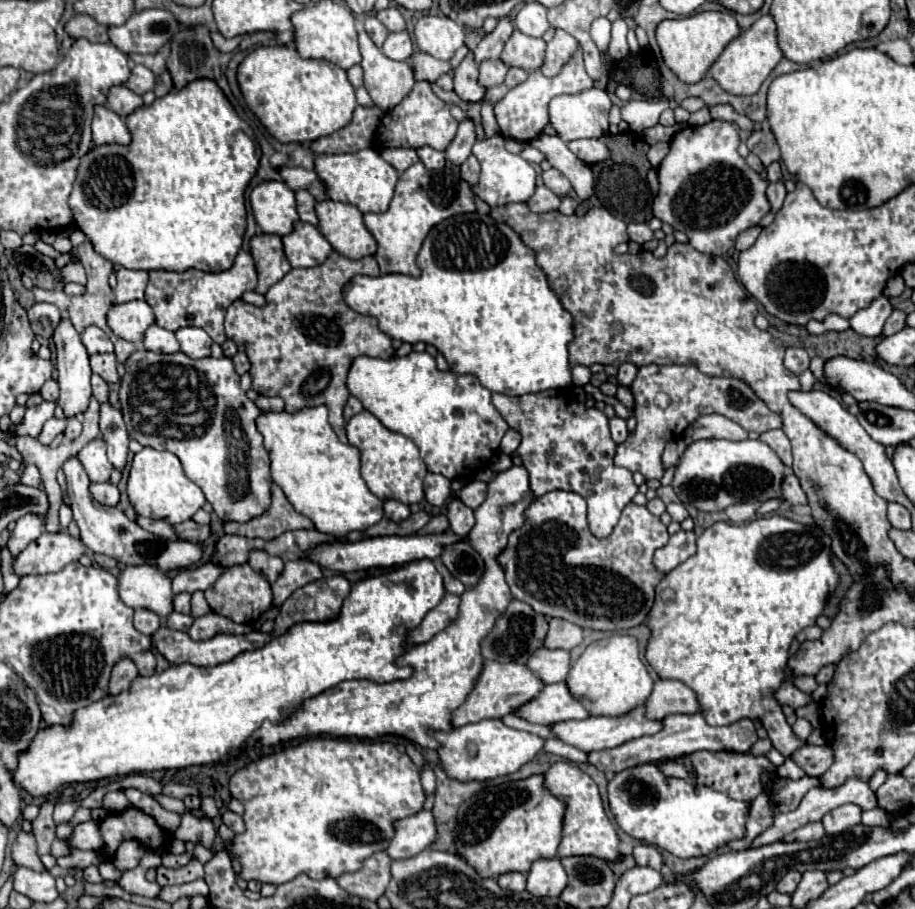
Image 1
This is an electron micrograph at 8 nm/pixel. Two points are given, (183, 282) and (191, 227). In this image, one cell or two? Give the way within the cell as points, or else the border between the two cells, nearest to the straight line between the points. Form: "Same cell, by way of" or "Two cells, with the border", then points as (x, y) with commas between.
Two cells, with the border (149, 272), (164, 270), (183, 273), (190, 269), (207, 272), (227, 271), (232, 267), (241, 250)

